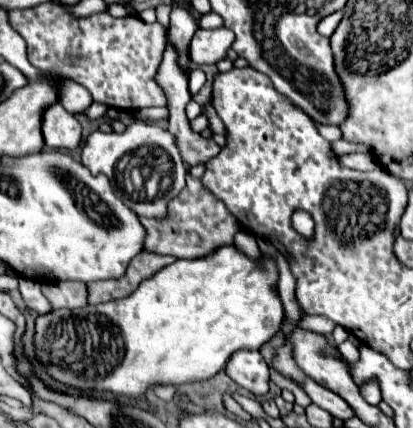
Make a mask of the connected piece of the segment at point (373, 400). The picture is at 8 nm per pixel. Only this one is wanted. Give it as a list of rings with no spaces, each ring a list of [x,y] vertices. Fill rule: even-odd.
[[[370,380],[370,384],[366,384],[366,388],[360,388],[360,394],[364,396],[364,400],[368,404],[378,404],[382,401],[382,392],[378,392],[378,384],[374,384],[374,380]]]

